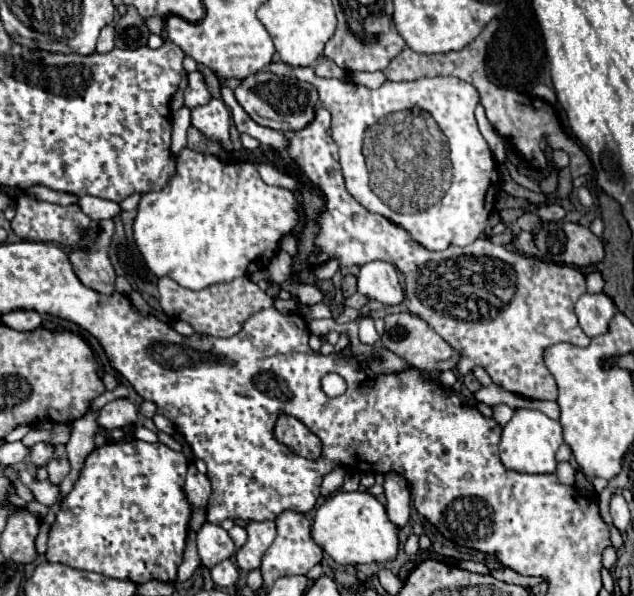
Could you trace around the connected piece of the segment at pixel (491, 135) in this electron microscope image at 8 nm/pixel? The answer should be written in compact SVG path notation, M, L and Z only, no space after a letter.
M482 105L476 107L476 121L478 121L478 129L480 129L482 137L488 141L488 145L490 145L494 157L496 157L500 163L504 163L504 159L506 159L506 145L504 145L504 139L502 139L500 133L488 123Z

